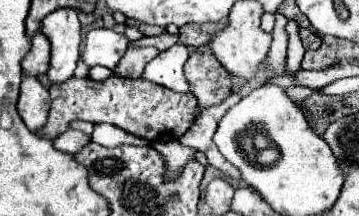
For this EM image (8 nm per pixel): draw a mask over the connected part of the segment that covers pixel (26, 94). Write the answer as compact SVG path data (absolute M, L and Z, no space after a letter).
M23 74L17 112L19 112L21 120L25 122L25 126L31 128L31 132L37 132L37 128L41 128L45 124L49 104L51 104L51 98L49 98L47 88L41 86L35 76Z

